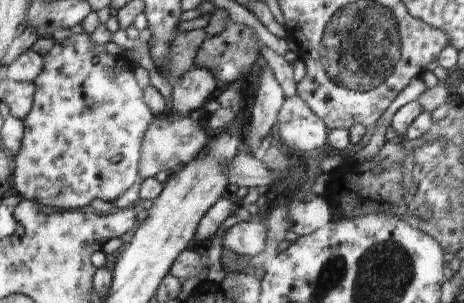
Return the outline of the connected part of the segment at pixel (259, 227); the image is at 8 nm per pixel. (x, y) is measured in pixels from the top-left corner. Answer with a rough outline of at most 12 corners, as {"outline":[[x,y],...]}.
{"outline":[[238,222],[222,246],[238,257],[265,251],[266,223]]}

